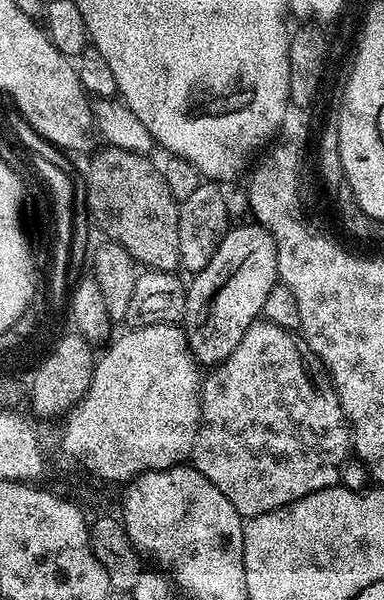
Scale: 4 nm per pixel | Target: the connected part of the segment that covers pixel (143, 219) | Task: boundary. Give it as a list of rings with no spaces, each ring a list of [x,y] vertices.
[[[106,145],[102,150],[95,155],[90,161],[90,170],[86,173],[86,205],[90,208],[90,213],[94,216],[94,221],[107,233],[109,240],[116,245],[123,245],[130,256],[134,258],[135,262],[144,264],[146,267],[153,267],[155,269],[164,269],[167,271],[174,271],[179,268],[178,263],[178,206],[179,202],[175,201],[172,191],[166,189],[166,185],[157,176],[149,175],[150,177],[142,177],[142,161],[144,161],[143,154],[133,153],[132,151],[124,151],[115,145]]]

